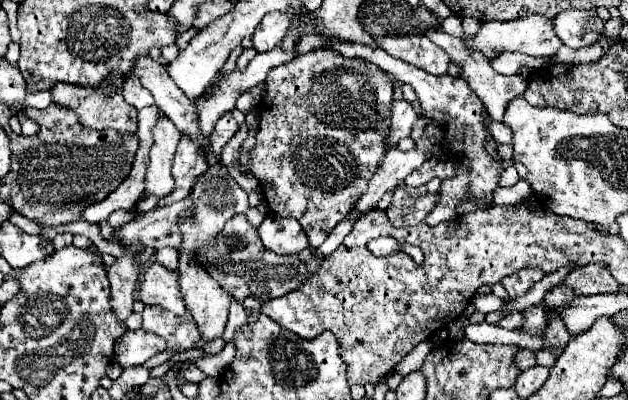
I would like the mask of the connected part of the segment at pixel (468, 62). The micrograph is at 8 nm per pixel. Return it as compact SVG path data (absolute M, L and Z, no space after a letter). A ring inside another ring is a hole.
M439 26L427 28L427 34L425 34L425 36L427 36L431 42L435 42L439 48L443 48L443 50L451 56L451 60L459 66L459 76L463 76L463 80L467 80L467 84L471 86L471 90L481 98L481 102L485 104L487 112L489 112L495 120L501 120L501 118L503 118L503 108L507 108L507 100L511 100L511 96L519 96L519 94L525 92L525 88L527 88L527 80L525 80L525 78L521 78L521 76L517 76L517 74L515 74L515 76L497 74L497 72L491 68L489 60L487 60L481 52L477 52L477 50L473 50L473 48L467 48L461 38L455 38L455 36L451 36L451 34L445 34Z

